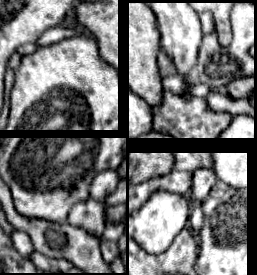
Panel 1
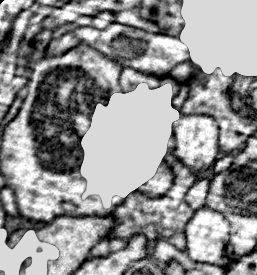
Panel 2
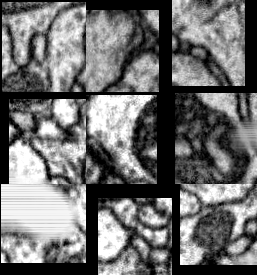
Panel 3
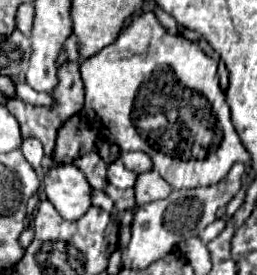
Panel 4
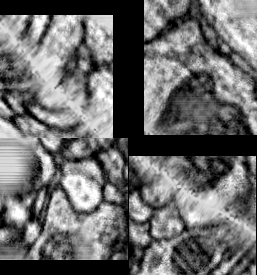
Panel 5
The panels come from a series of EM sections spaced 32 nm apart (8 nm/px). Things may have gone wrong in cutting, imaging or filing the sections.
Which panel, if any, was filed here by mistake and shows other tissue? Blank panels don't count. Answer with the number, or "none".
none

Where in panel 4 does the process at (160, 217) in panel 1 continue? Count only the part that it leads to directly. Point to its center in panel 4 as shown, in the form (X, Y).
(71, 194)

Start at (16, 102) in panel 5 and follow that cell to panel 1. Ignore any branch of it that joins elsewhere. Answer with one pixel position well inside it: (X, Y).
(239, 89)

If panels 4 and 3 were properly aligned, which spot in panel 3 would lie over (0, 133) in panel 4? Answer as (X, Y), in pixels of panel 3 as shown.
(27, 172)

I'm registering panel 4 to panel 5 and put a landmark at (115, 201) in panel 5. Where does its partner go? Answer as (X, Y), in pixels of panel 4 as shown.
(104, 205)

